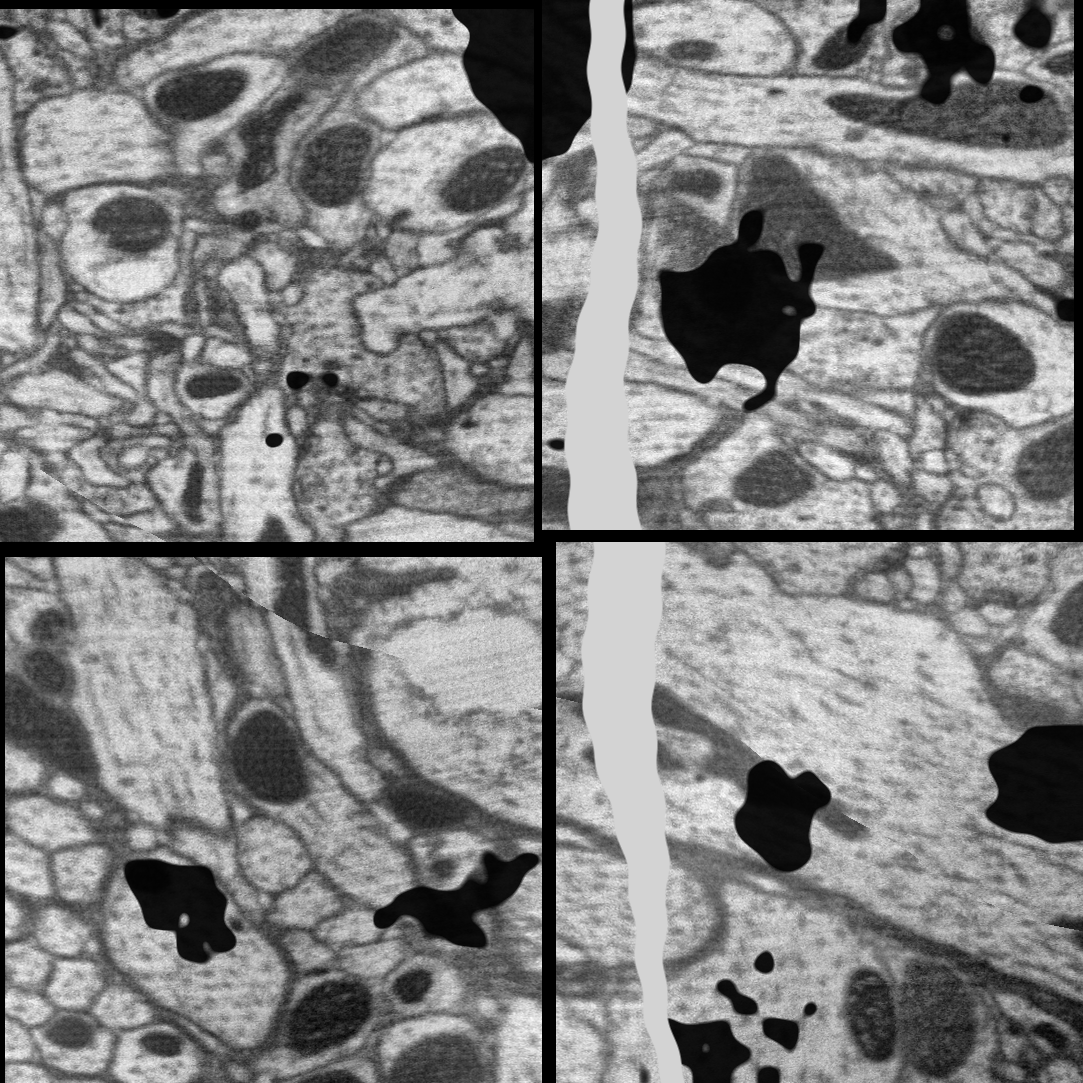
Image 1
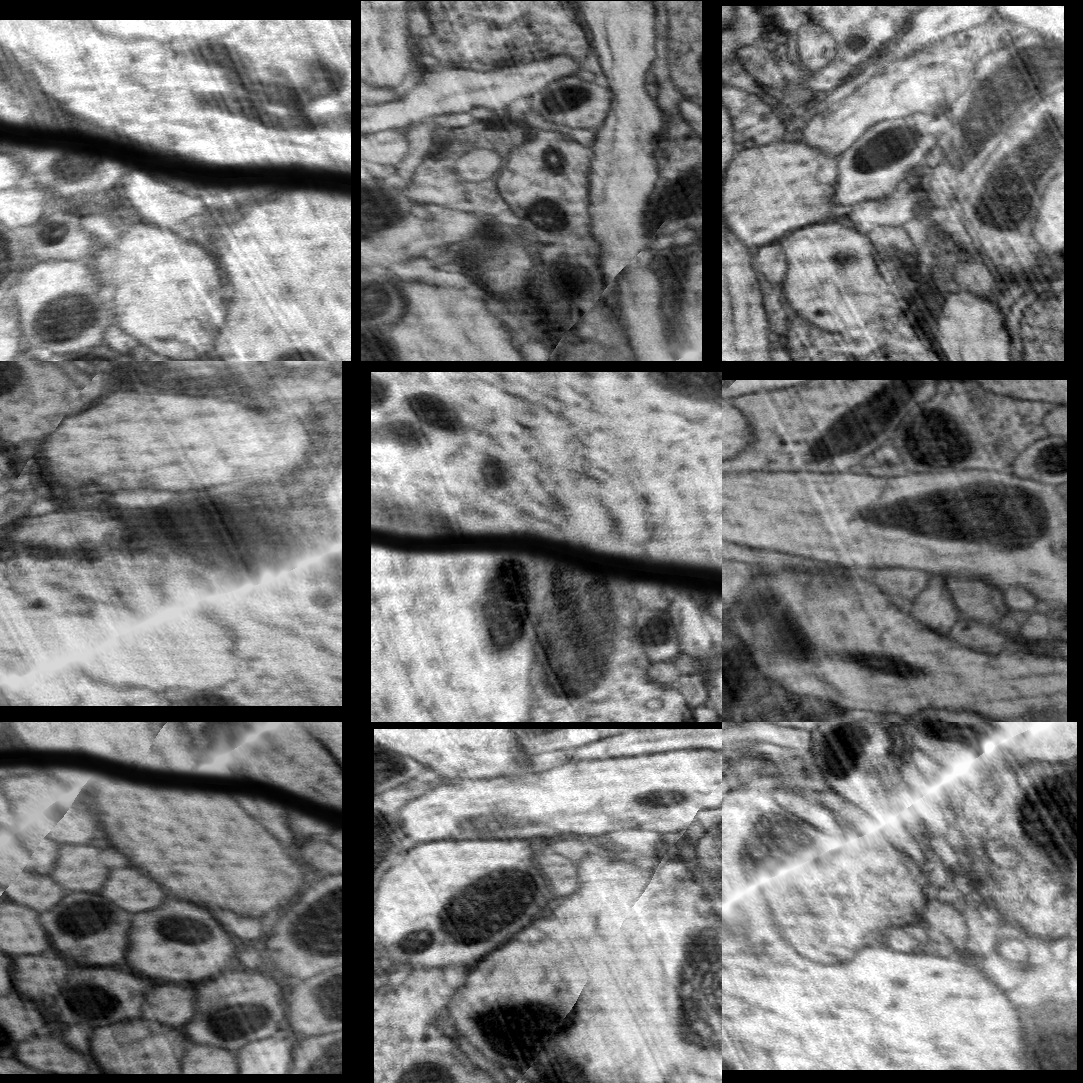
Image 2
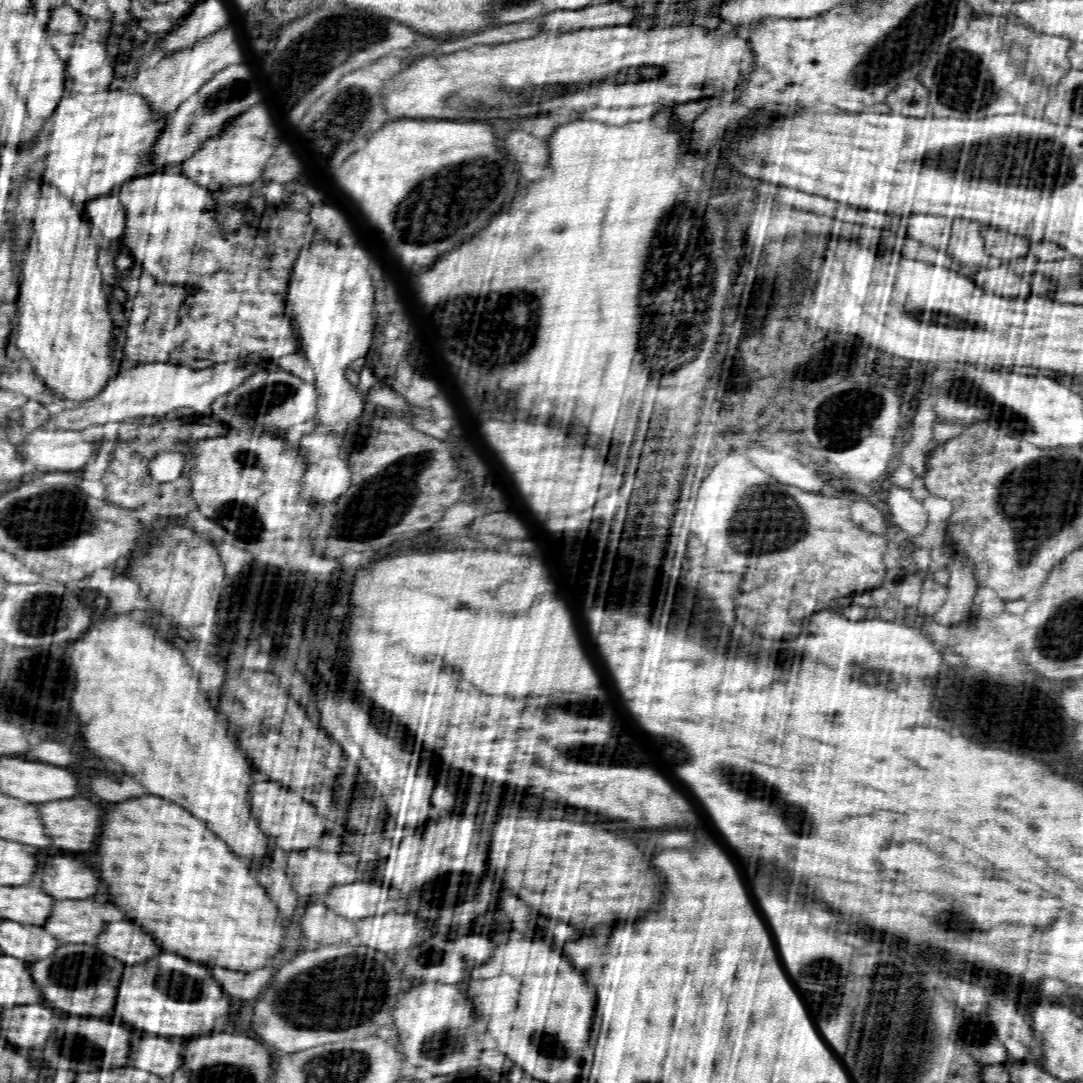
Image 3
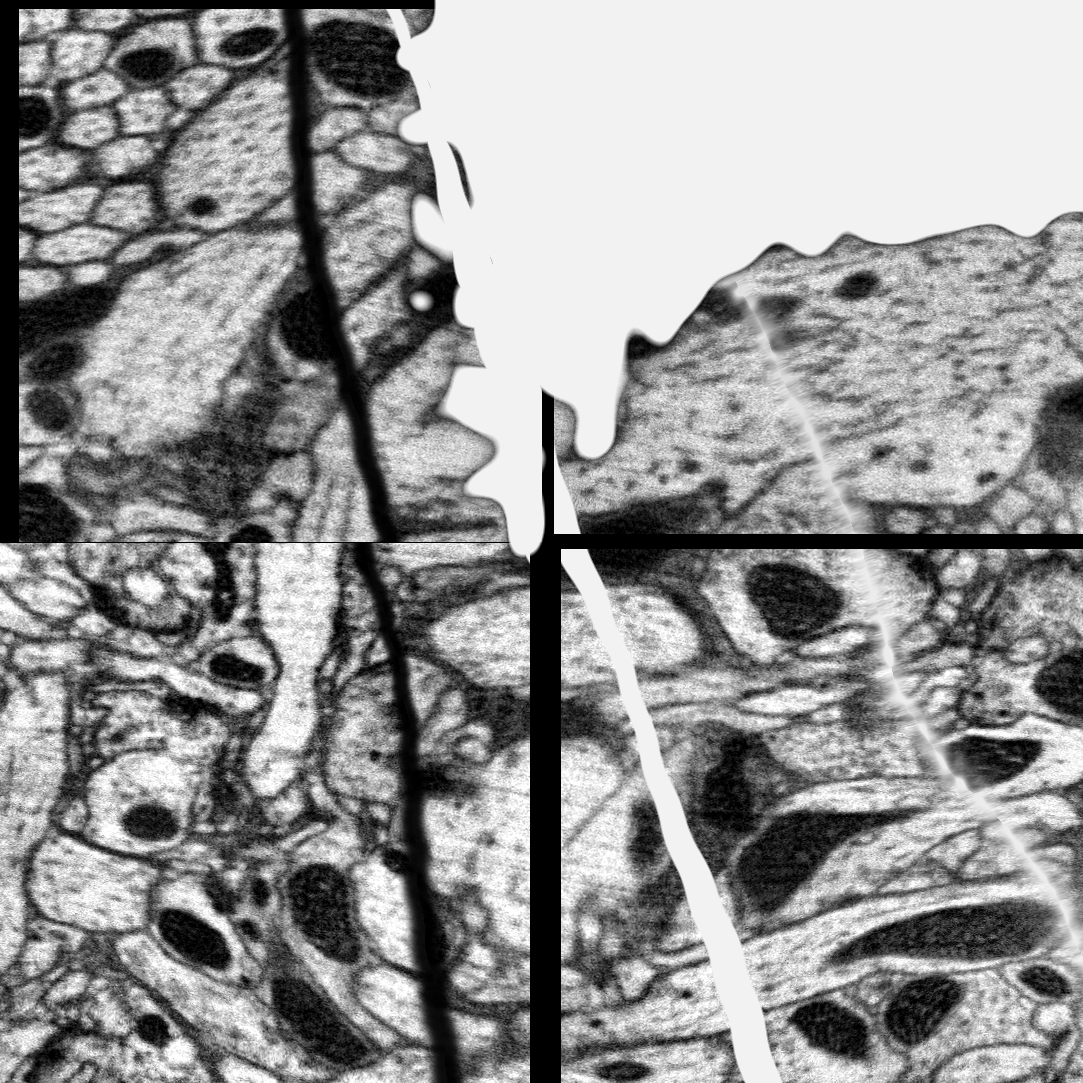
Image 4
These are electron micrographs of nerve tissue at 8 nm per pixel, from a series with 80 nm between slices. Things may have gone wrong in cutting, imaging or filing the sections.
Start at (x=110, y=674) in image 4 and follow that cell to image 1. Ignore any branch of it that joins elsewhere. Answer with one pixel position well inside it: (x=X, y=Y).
(x=220, y=353)

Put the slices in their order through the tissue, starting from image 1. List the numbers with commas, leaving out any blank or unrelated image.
1, 4, 2, 3

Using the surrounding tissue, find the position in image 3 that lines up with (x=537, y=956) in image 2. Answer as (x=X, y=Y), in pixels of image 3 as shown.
(x=509, y=249)

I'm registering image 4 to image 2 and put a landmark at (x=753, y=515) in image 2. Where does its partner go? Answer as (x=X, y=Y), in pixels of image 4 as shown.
(x=755, y=964)

